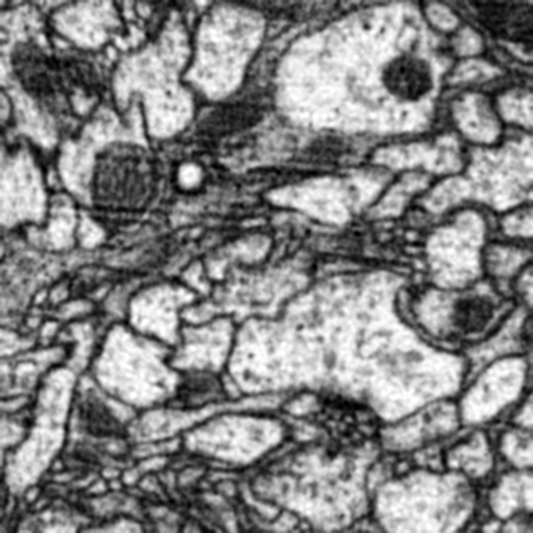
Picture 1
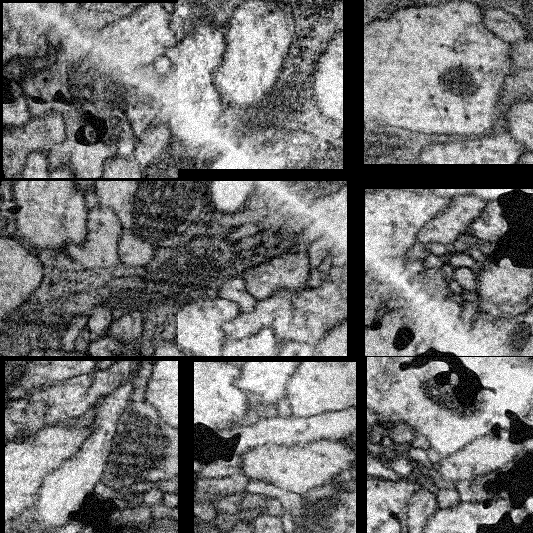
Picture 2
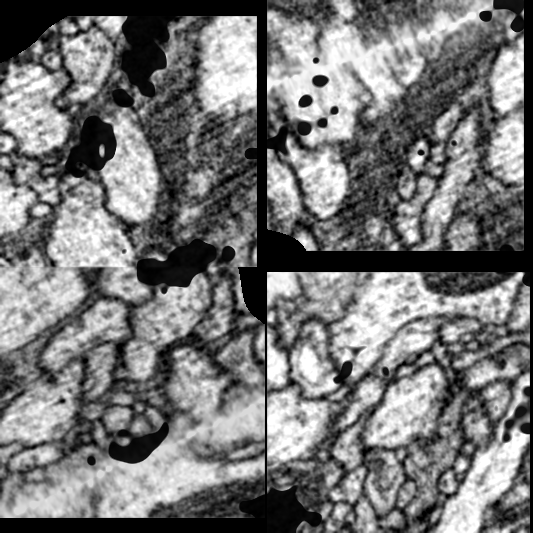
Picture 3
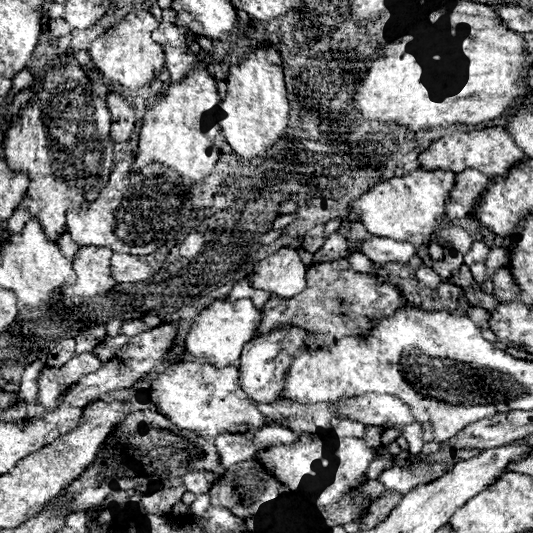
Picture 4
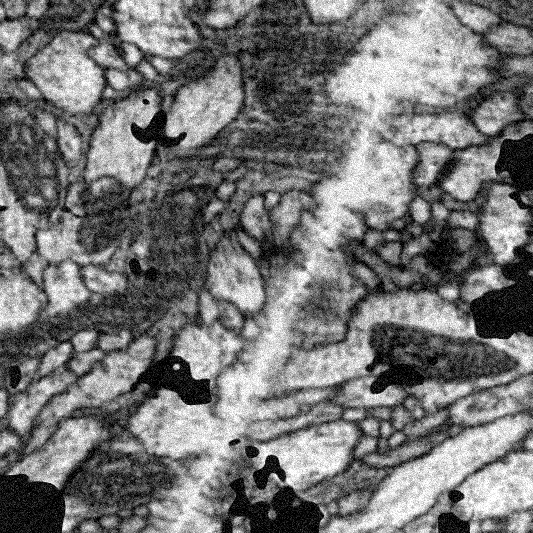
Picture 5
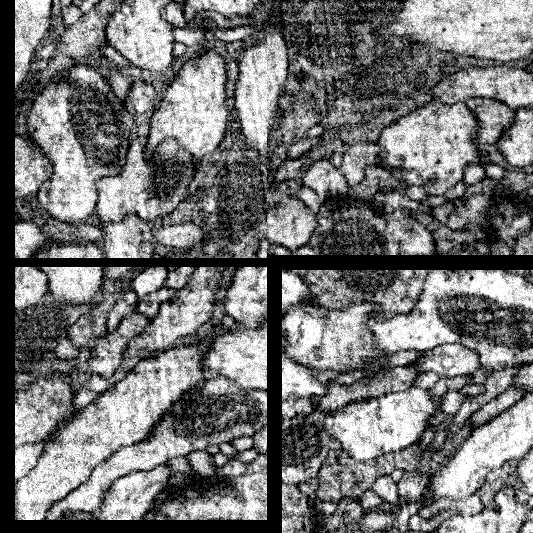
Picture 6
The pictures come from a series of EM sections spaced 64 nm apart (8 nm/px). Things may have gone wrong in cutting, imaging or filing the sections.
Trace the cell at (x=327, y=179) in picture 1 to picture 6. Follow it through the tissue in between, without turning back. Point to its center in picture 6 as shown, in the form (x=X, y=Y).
(x=438, y=141)

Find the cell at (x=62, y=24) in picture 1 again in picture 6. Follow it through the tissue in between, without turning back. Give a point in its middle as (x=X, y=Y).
(x=137, y=31)

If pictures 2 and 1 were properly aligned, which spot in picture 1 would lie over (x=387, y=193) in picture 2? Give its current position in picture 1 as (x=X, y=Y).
(x=341, y=172)

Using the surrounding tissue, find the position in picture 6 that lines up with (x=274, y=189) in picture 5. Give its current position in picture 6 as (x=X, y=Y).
(x=336, y=151)

